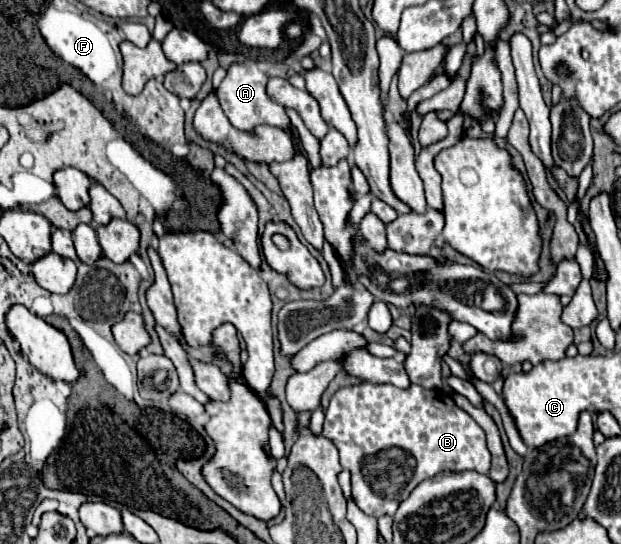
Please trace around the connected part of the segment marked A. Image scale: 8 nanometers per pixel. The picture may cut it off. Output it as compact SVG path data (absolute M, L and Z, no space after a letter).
M242 61L242 63L232 63L226 71L224 81L218 87L218 101L226 113L226 117L230 119L230 123L236 129L246 129L252 131L254 125L276 125L282 127L284 131L290 131L292 123L284 113L284 107L280 103L274 103L268 95L266 95L266 83L268 83L268 75L258 67L256 61Z

